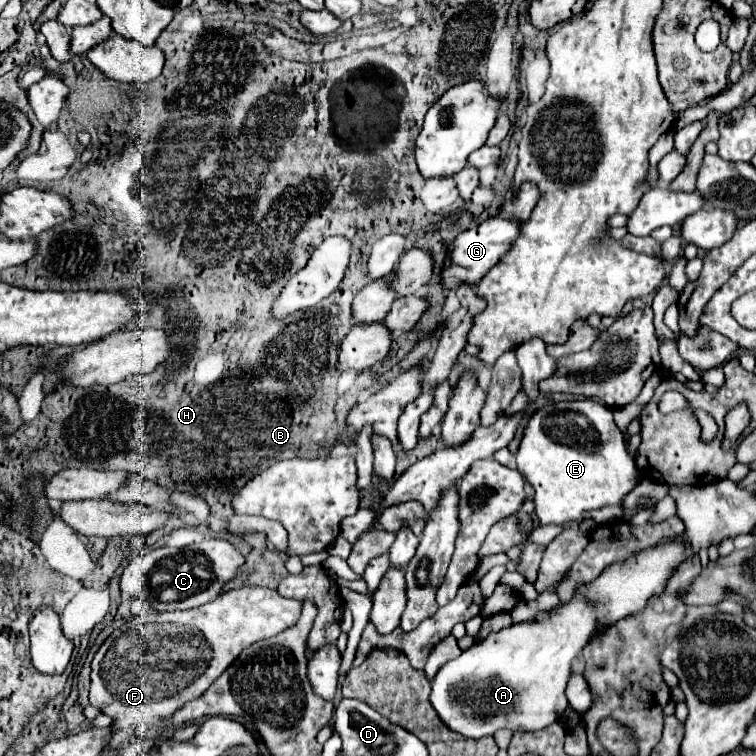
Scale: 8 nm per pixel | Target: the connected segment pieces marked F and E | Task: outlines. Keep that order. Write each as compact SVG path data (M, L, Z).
M240 586L236 590L220 594L218 598L194 610L144 614L134 618L134 622L128 622L122 628L114 630L98 648L92 660L90 684L90 704L114 720L112 728L116 734L112 736L110 746L114 750L122 750L132 738L136 738L136 732L144 732L152 726L166 724L178 708L202 696L210 688L210 684L240 656L244 648L248 648L252 642L272 638L292 628L298 622L300 612L300 600L284 598L276 590L262 586Z
M592 398L536 408L524 428L516 460L520 474L534 488L536 516L542 526L588 518L596 524L622 520L622 498L638 482L634 458L626 452L612 408Z

